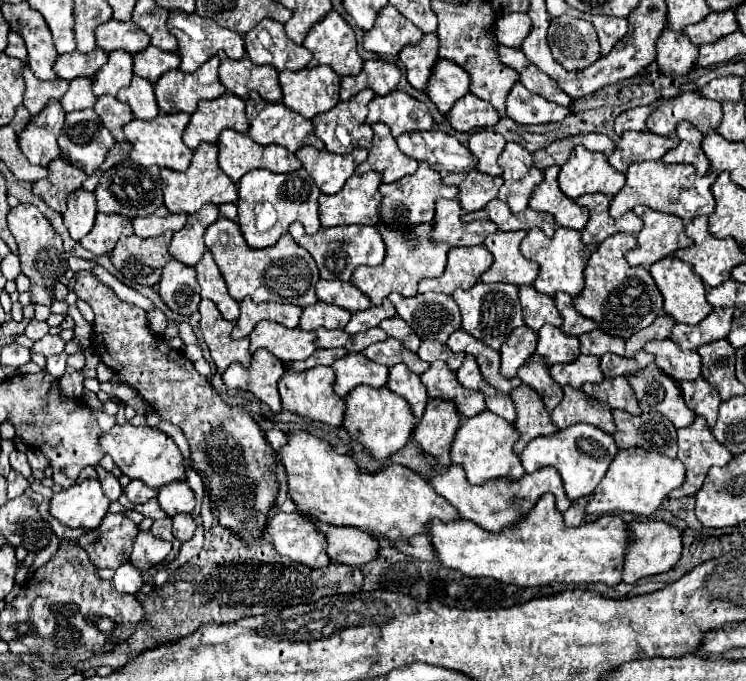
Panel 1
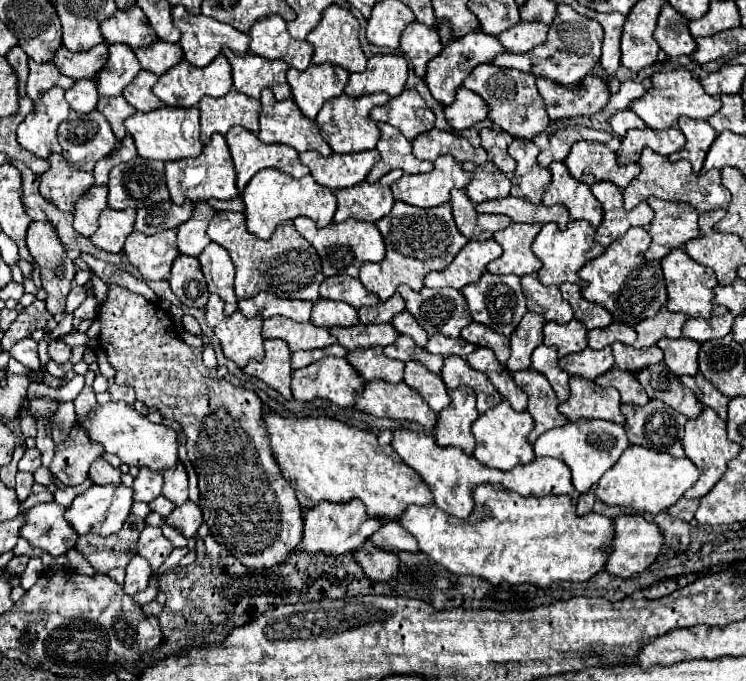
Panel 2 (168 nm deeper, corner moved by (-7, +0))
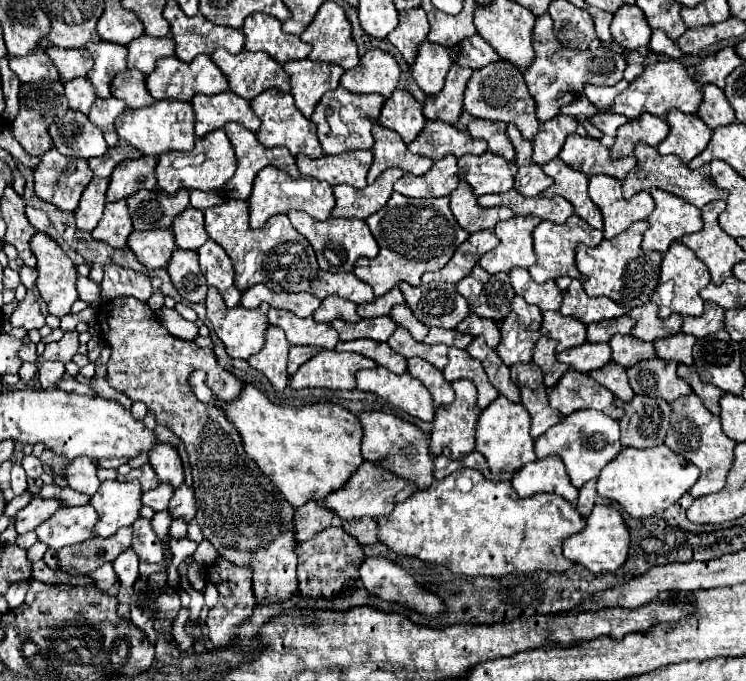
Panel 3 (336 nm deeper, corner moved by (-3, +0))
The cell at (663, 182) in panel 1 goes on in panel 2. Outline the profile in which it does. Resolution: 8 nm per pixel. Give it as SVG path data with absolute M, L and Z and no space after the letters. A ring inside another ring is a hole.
M643 149L641 153L641 173L627 185L623 191L625 209L635 209L641 201L655 195L665 201L683 201L693 205L697 211L713 211L713 209L727 209L729 207L729 193L721 183L719 171L707 173L693 173L689 161L675 161L671 163L667 157L655 153L653 149Z

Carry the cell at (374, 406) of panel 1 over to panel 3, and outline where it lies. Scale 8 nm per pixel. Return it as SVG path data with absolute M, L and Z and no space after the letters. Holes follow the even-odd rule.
M375 367L371 371L359 371L355 379L359 391L375 393L413 417L433 421L435 407L431 395L427 393L425 385L421 385L421 381L411 377L409 373L395 375L385 367Z

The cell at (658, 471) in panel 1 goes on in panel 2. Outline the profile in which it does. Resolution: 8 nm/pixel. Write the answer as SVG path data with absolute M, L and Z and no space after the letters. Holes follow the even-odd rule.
M629 445L619 461L599 479L597 499L609 505L623 505L641 513L657 515L675 505L683 493L697 483L697 479L699 469L689 457L671 457L669 453Z

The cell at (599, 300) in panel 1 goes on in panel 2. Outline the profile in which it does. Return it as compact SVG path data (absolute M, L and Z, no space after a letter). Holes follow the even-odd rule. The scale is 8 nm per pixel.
M631 227L623 237L613 241L603 255L595 257L583 269L579 269L579 277L587 281L583 289L583 297L603 305L617 323L635 325L641 319L653 317L659 307L667 303L667 289L661 273L659 261L647 261L641 253L647 251L651 237L643 227Z

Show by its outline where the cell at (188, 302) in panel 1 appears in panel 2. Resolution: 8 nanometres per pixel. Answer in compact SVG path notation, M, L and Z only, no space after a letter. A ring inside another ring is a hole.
M179 255L173 261L169 283L173 293L181 299L183 305L201 307L201 309L207 305L209 291L207 291L207 283L197 257Z

